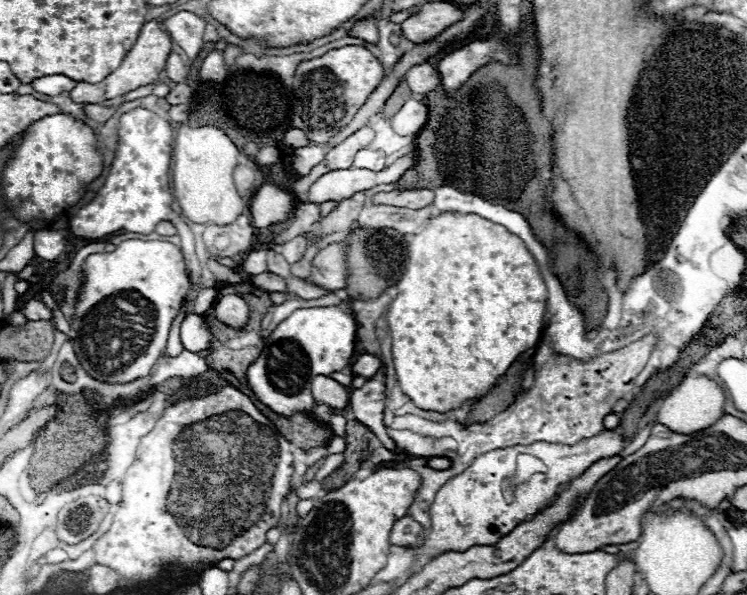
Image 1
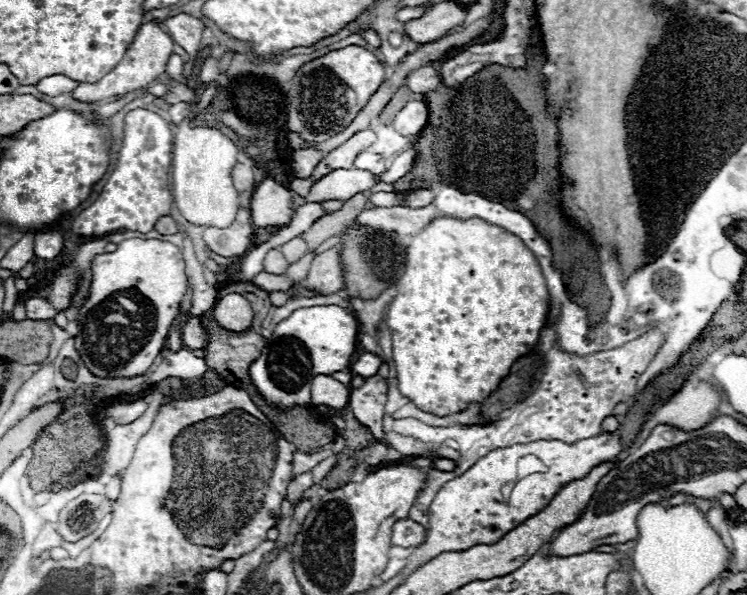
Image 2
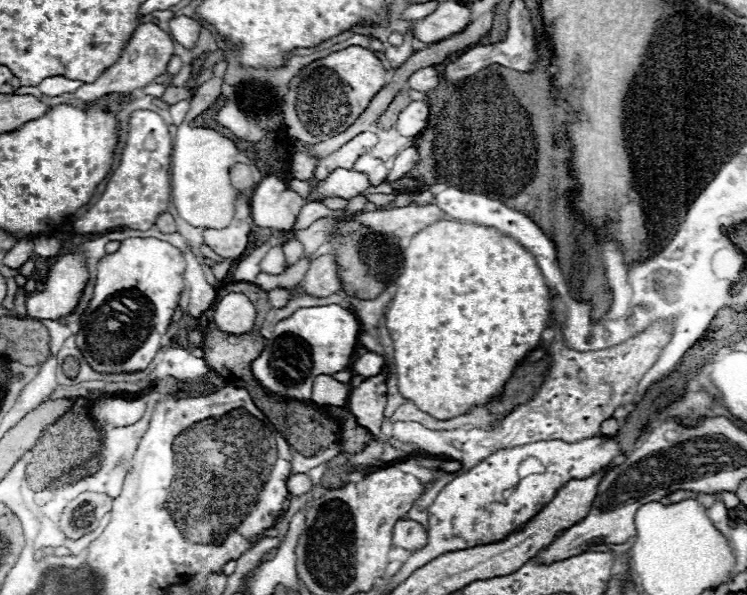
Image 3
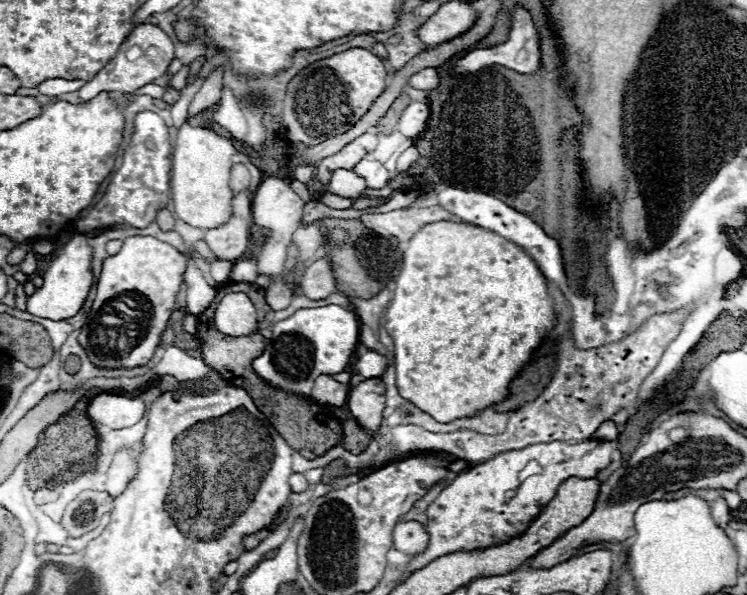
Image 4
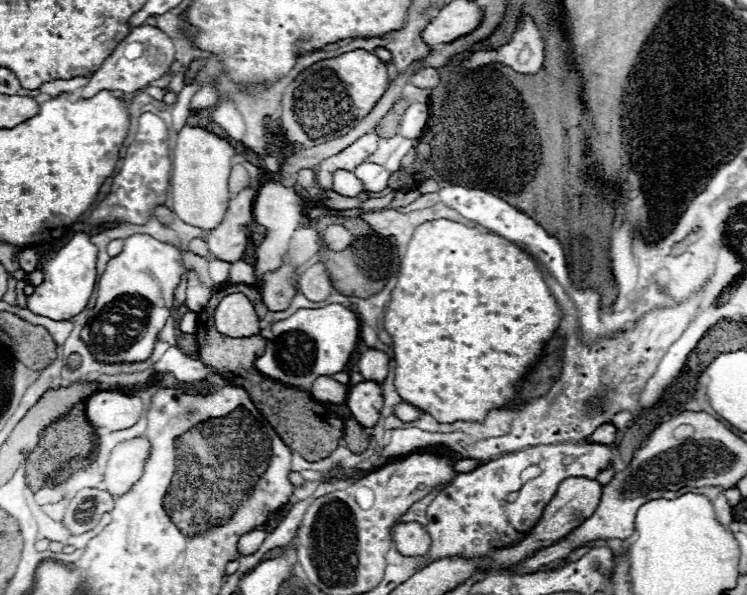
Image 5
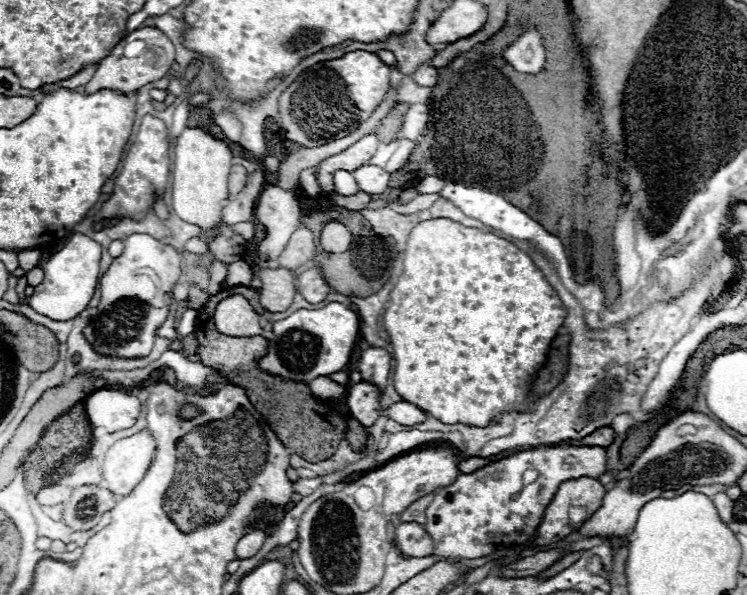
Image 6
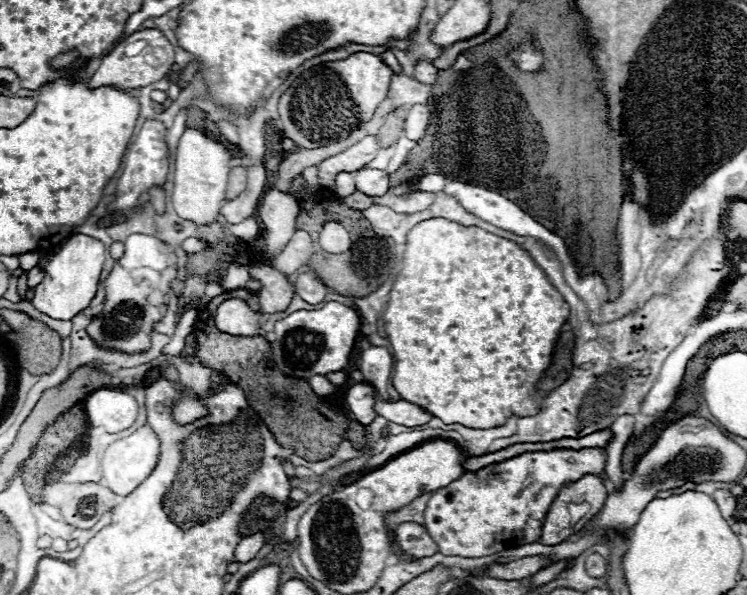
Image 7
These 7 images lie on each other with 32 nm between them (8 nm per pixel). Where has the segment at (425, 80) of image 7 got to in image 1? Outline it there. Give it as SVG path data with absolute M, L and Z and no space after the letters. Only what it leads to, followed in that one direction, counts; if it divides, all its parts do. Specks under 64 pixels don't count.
M420 64L420 66L414 66L406 72L406 82L408 82L408 88L414 92L414 94L426 94L426 92L432 92L438 84L440 84L440 74L436 72L436 68L432 64Z

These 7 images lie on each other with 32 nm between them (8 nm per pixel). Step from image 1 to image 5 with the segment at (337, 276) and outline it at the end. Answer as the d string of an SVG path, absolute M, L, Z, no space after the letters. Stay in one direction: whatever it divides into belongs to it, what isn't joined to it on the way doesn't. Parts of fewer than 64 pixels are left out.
M316 262L308 270L304 270L304 274L300 274L300 278L298 278L296 288L300 294L304 294L312 302L320 302L320 300L328 298L332 294L334 286L332 286L332 280L328 276L324 262Z

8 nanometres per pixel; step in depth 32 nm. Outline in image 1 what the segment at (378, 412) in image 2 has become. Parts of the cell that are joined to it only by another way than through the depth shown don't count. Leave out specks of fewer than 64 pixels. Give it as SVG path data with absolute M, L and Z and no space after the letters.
M378 372L376 376L368 378L362 388L352 390L350 406L352 406L352 412L354 412L356 420L362 422L364 426L368 426L388 450L398 454L400 448L388 436L386 426L382 422L382 416L384 416L384 388L386 388L384 380L386 380L384 372Z

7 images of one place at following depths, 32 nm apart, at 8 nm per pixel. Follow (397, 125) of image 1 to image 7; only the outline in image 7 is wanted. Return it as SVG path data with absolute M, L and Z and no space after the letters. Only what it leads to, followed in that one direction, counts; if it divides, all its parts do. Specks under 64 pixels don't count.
M414 104L408 110L406 122L404 122L404 134L406 134L406 138L410 138L410 140L424 138L428 122L430 122L430 116L432 116L430 106L426 106L426 104Z

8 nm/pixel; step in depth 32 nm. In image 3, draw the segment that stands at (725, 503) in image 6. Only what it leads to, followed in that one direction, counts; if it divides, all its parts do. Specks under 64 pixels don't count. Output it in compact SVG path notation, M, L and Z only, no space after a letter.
M718 500L718 502L708 510L708 516L710 516L712 524L722 532L722 536L726 536L726 540L730 542L730 526L728 526L730 518L728 518L728 510L726 510L726 506Z

